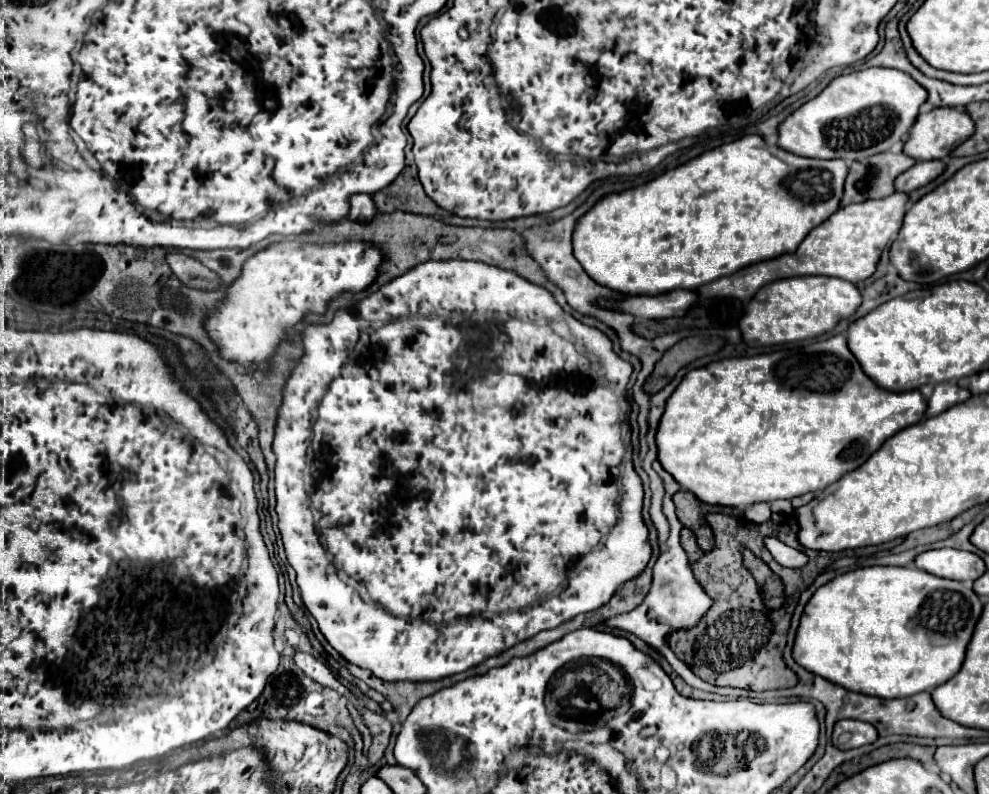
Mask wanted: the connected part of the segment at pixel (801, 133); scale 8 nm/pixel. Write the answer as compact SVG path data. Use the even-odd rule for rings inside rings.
M868 68L838 76L778 126L778 146L792 154L820 160L862 160L886 152L910 130L926 96L926 90L908 74L892 68Z

